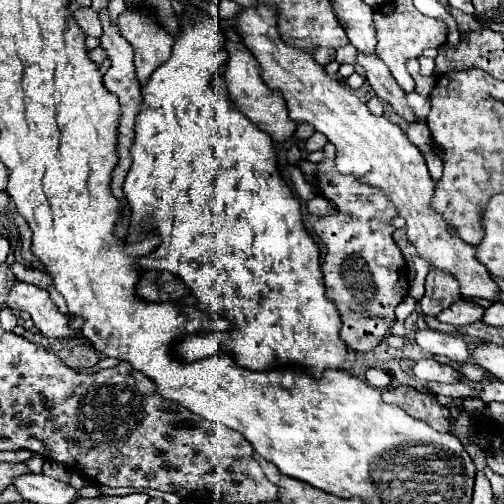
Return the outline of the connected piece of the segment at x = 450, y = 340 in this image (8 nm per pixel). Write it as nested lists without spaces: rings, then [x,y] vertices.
[[[421,328],[415,332],[415,342],[433,356],[443,356],[449,358],[451,362],[467,362],[471,360],[471,352],[465,344],[465,340],[457,334],[443,334],[437,330],[429,330],[429,328]]]

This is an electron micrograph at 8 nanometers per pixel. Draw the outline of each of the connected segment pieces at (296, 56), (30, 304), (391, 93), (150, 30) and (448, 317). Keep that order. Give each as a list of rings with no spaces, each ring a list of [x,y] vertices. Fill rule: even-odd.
[[[257,4],[257,8],[243,8],[233,20],[243,44],[261,64],[261,78],[265,84],[283,94],[291,120],[297,124],[311,124],[337,146],[337,170],[341,174],[359,176],[363,182],[387,192],[399,208],[399,216],[407,220],[409,242],[431,266],[451,272],[459,280],[465,298],[487,298],[495,302],[499,288],[491,280],[487,268],[475,260],[475,248],[463,242],[455,228],[451,228],[431,206],[435,182],[429,176],[423,154],[409,142],[403,130],[383,116],[373,116],[343,82],[327,78],[323,66],[319,66],[309,52],[283,44],[275,28],[275,8]]]
[[[17,282],[7,298],[11,310],[29,312],[33,324],[45,338],[79,338],[81,330],[71,328],[69,318],[59,312],[51,302],[47,290],[41,290],[27,282]]]
[[[357,56],[357,58],[359,64],[365,68],[367,82],[371,84],[375,94],[383,102],[387,102],[395,110],[395,114],[401,116],[407,124],[417,122],[413,110],[407,106],[405,92],[399,88],[399,84],[395,84],[395,78],[391,76],[391,72],[387,72],[387,66],[377,56]]]
[[[129,6],[117,20],[121,34],[135,50],[135,68],[141,84],[147,84],[153,70],[169,60],[173,48],[173,36],[147,10]]]
[[[459,300],[455,304],[451,304],[449,308],[445,308],[437,320],[445,322],[445,324],[453,324],[453,326],[463,326],[463,324],[471,324],[481,320],[485,314],[485,308],[467,300]]]

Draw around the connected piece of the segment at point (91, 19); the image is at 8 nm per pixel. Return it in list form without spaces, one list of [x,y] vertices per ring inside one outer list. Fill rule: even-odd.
[[[79,8],[73,12],[73,16],[87,36],[95,36],[95,38],[101,36],[101,20],[93,8]]]

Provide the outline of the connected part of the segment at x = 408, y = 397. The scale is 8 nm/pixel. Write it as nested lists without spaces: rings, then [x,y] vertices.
[[[395,386],[389,390],[383,390],[383,400],[387,404],[395,404],[403,408],[411,418],[431,424],[431,428],[439,432],[449,432],[451,412],[447,406],[443,406],[437,400],[435,394],[419,392],[411,386]]]

